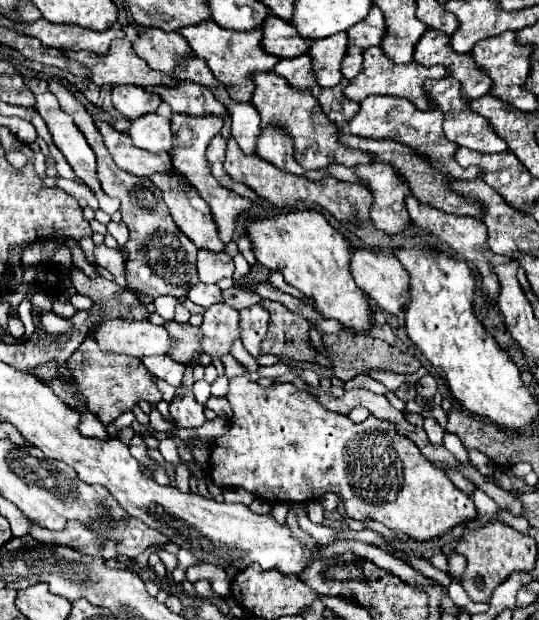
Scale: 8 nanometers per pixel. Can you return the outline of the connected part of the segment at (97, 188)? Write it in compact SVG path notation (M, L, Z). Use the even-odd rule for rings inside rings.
M25 77L25 81L29 83L29 89L35 93L35 99L37 99L35 109L39 111L39 115L41 115L43 121L47 123L47 127L49 127L49 131L51 131L51 135L53 135L53 141L55 141L55 145L57 145L57 149L65 155L65 159L67 159L69 165L73 167L75 175L77 175L79 179L83 179L83 183L95 191L95 195L97 195L97 199L99 199L101 211L105 211L107 215L113 215L113 213L119 209L119 201L107 197L107 195L101 191L101 185L99 185L99 181L97 181L97 177L95 177L95 155L93 155L93 149L89 147L87 139L81 135L81 131L77 129L77 125L73 123L73 119L71 119L69 115L65 115L65 111L61 111L59 103L57 103L57 97L47 89L47 79L43 79L43 77Z

